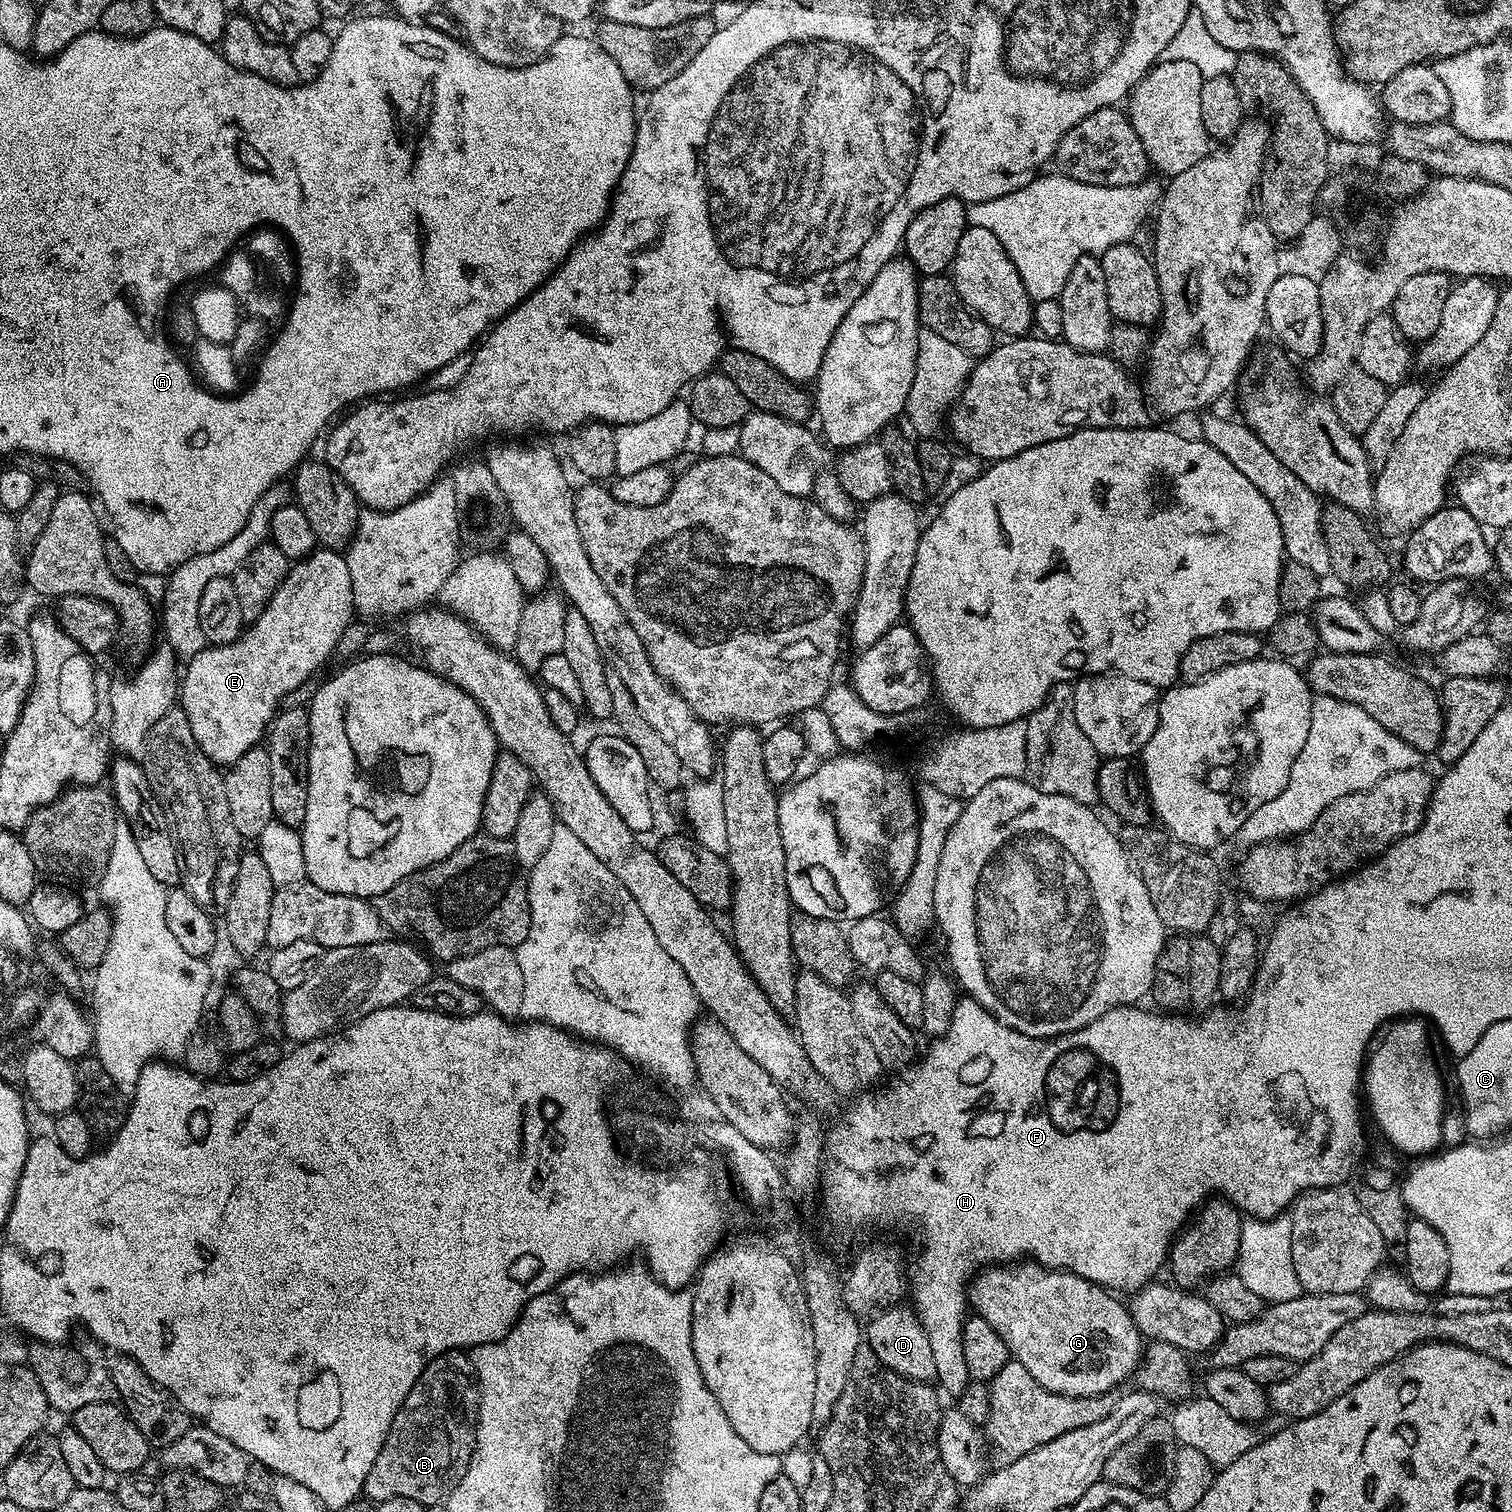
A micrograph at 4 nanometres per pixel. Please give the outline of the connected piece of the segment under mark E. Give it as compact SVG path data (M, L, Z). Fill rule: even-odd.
M321 547L289 567L288 577L281 580L262 614L245 627L240 637L229 644L207 646L187 661L185 668L188 669L185 672L183 669L178 684L178 704L186 718L190 718L190 728L194 730L194 738L198 738L198 746L202 746L213 764L231 766L246 754L246 750L257 747L265 739L272 717L285 703L288 693L298 690L302 682L313 679L317 675L315 672L331 658L336 643L354 619L353 602L345 557L339 551Z

